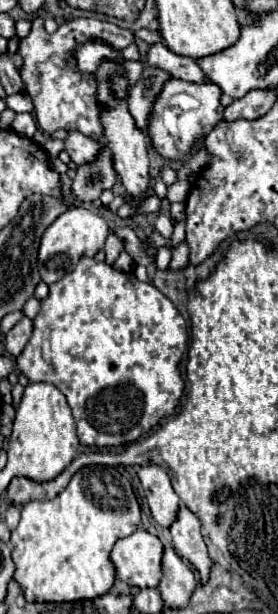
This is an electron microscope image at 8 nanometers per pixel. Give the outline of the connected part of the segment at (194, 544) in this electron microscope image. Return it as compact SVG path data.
M180 506L176 512L176 520L170 526L170 534L172 534L176 554L180 558L186 558L190 564L194 564L194 568L200 572L202 582L208 580L212 560L210 560L206 544L202 540L198 516L194 512L190 512L186 506Z

